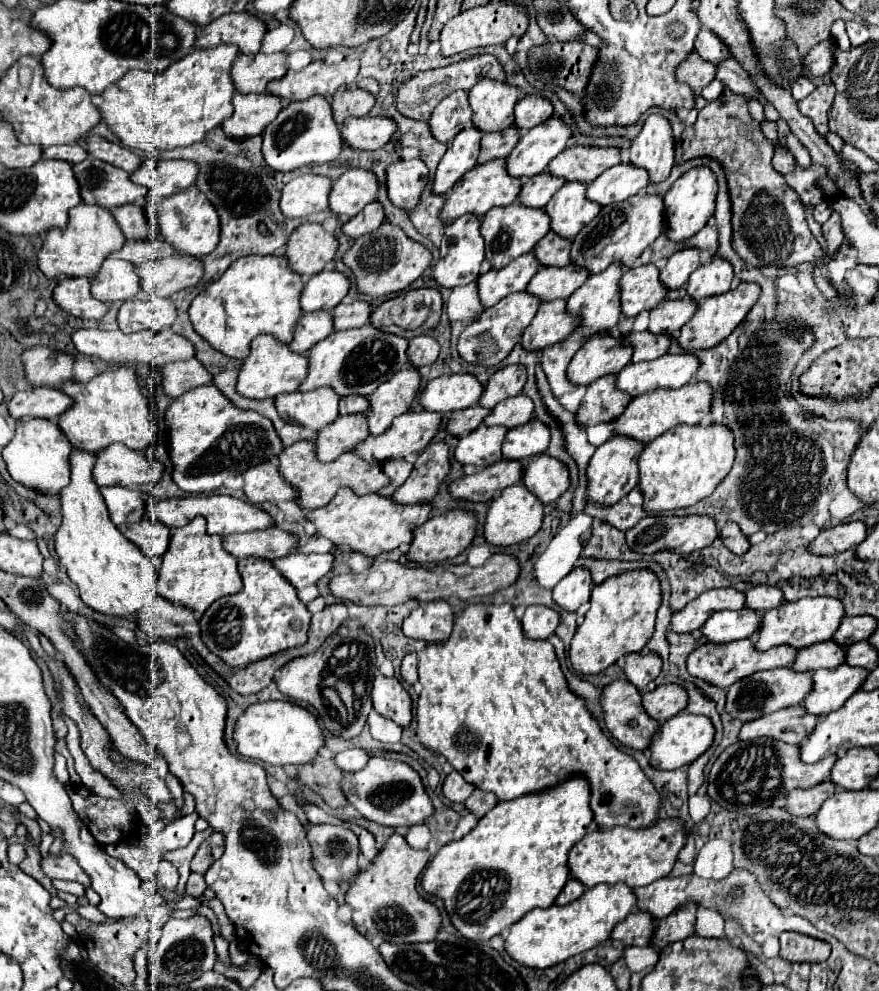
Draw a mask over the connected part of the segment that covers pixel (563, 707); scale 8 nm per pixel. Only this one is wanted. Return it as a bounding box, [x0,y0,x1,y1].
[416,604,662,830]

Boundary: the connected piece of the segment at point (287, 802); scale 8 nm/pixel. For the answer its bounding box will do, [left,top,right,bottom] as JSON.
[280,794,306,824]

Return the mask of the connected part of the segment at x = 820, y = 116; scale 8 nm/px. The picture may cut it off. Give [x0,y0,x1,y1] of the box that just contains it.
[798,84,836,136]

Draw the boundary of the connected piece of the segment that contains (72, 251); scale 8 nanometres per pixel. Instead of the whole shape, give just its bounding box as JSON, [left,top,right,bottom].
[38,204,124,278]

